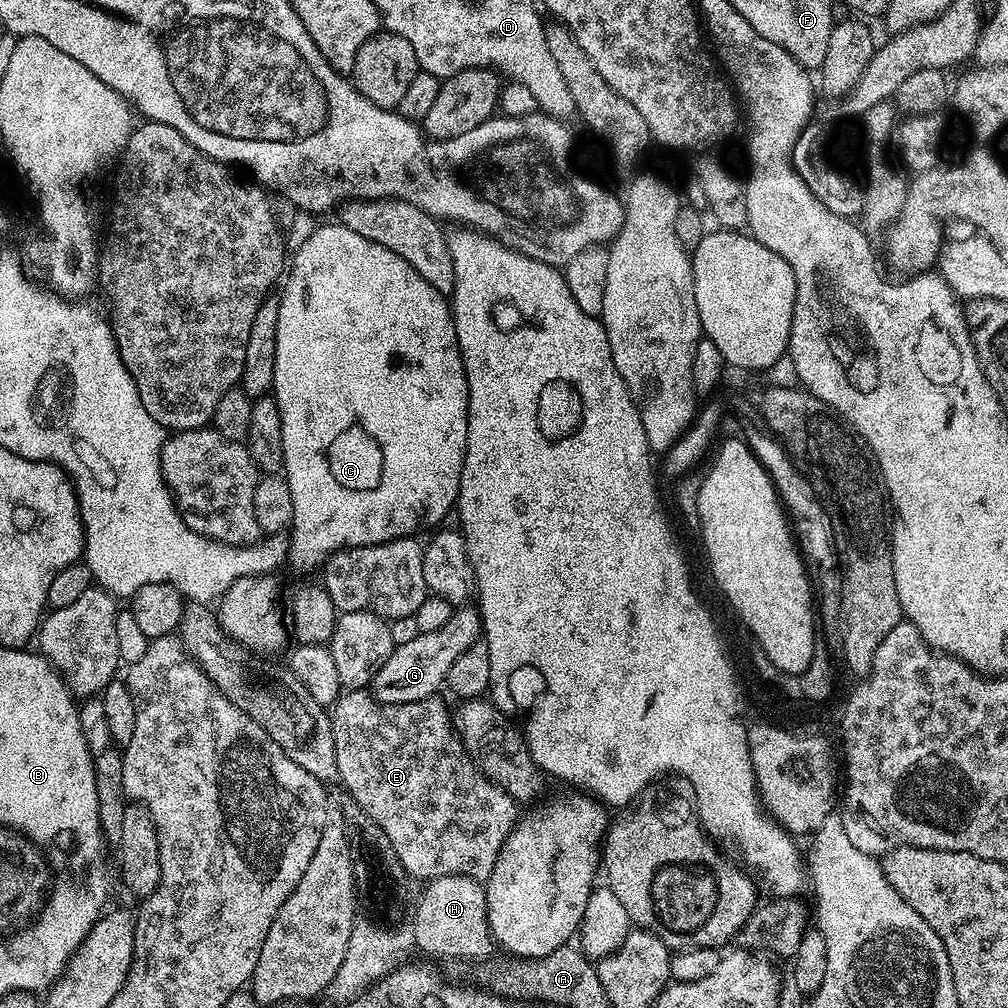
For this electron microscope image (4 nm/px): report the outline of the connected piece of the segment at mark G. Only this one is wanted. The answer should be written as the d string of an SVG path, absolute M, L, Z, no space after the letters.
M476 606L468 607L457 607L444 625L429 632L421 632L414 638L414 642L395 645L390 658L386 658L372 679L371 695L382 704L405 704L437 695L445 687L450 666L454 666L454 661L481 639L480 609Z

